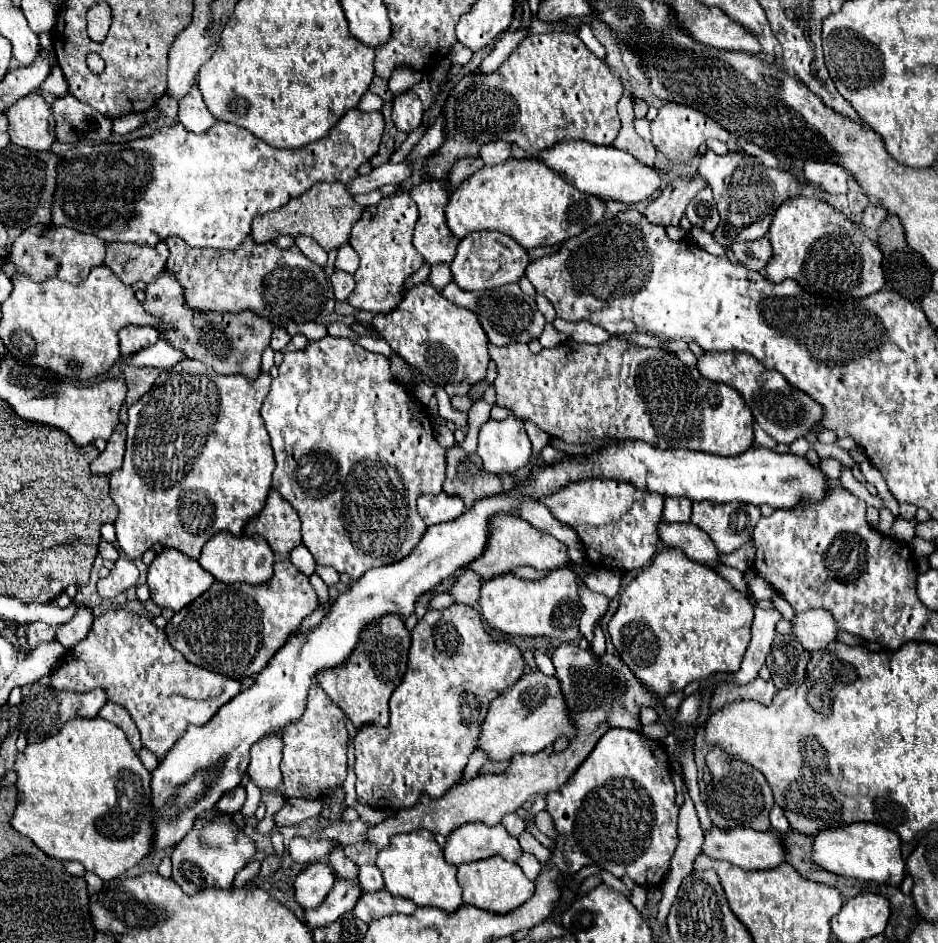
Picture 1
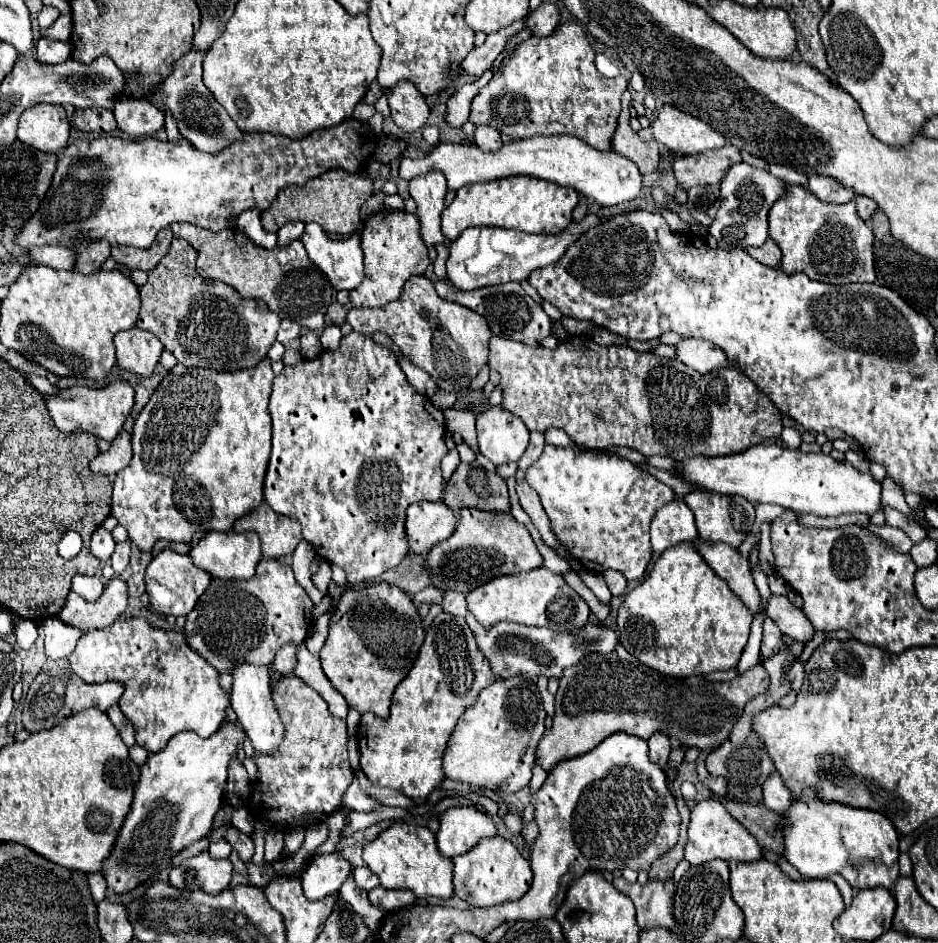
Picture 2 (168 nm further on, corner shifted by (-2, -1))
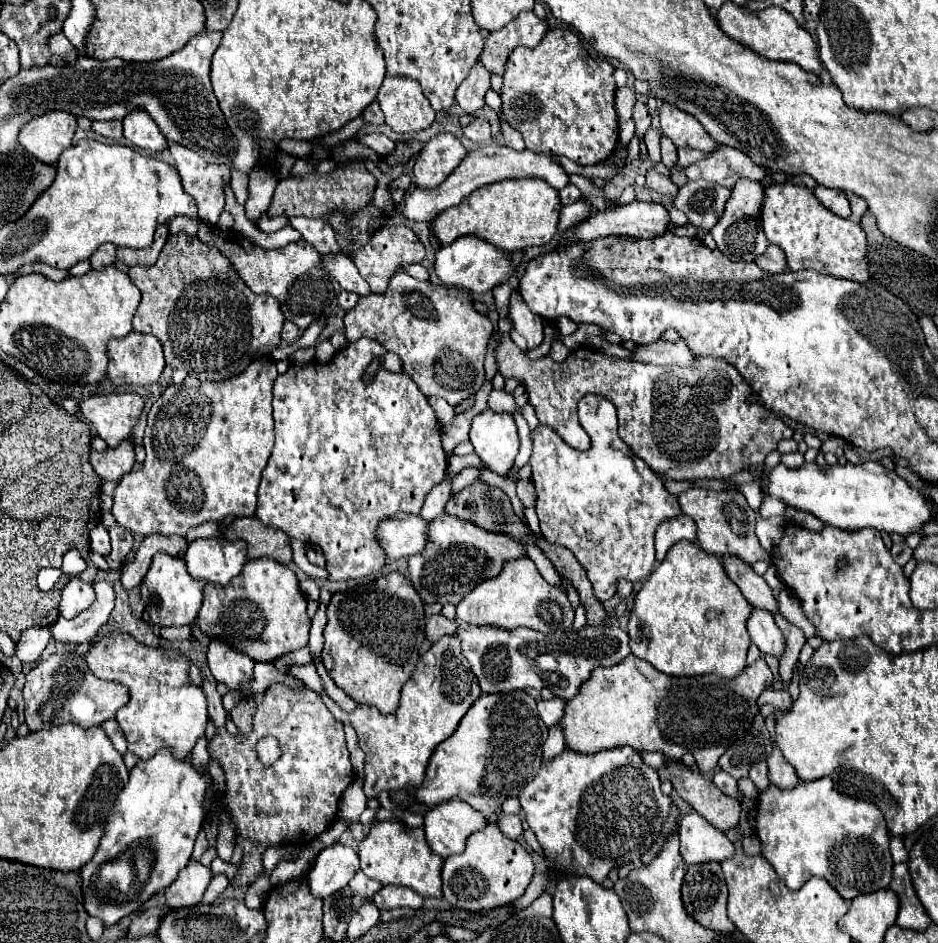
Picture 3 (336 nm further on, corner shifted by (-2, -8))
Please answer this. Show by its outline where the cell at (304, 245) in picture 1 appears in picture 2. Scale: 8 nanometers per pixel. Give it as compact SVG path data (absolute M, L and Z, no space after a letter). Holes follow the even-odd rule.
M291 221L291 223L283 225L283 227L279 229L279 233L277 233L279 245L289 245L291 241L301 239L303 231L305 231L305 225L303 225L303 223L299 223L299 221Z

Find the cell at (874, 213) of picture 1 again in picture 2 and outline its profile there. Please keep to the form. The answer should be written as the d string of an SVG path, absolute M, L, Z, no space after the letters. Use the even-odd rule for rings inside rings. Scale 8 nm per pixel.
M857 197L857 213L861 215L861 219L865 219L865 223L871 221L871 215L877 211L877 203L869 197Z

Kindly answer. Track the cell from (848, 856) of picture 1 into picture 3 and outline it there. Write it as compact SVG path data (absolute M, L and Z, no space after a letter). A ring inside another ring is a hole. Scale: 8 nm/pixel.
M829 776L811 782L799 780L791 790L777 786L763 790L757 798L755 832L761 840L761 854L769 860L769 864L789 890L799 890L811 876L825 878L847 902L859 894L889 888L893 860L889 852L889 830L885 826L881 810L867 800L857 800L841 794Z

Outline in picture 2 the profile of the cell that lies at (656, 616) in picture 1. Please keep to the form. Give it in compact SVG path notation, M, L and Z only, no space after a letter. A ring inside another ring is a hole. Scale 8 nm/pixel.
M677 543L665 549L653 565L651 573L627 593L625 601L619 607L617 629L621 645L625 649L633 649L631 653L653 671L669 677L691 677L707 675L711 671L729 671L737 667L749 639L751 621L751 611L729 589L729 585L721 577L717 577L707 563L703 563L695 545Z

